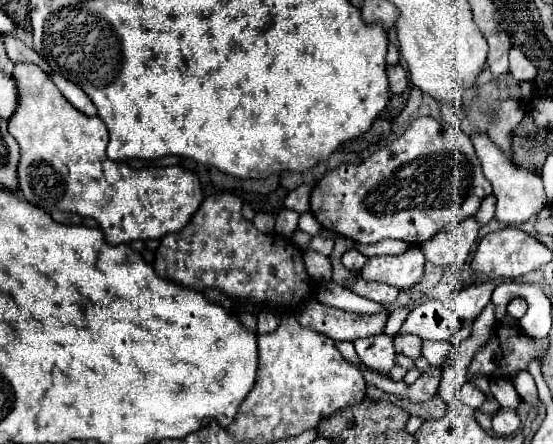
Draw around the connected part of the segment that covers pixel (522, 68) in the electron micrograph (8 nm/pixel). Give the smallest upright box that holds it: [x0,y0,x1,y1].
[509,47,537,81]

